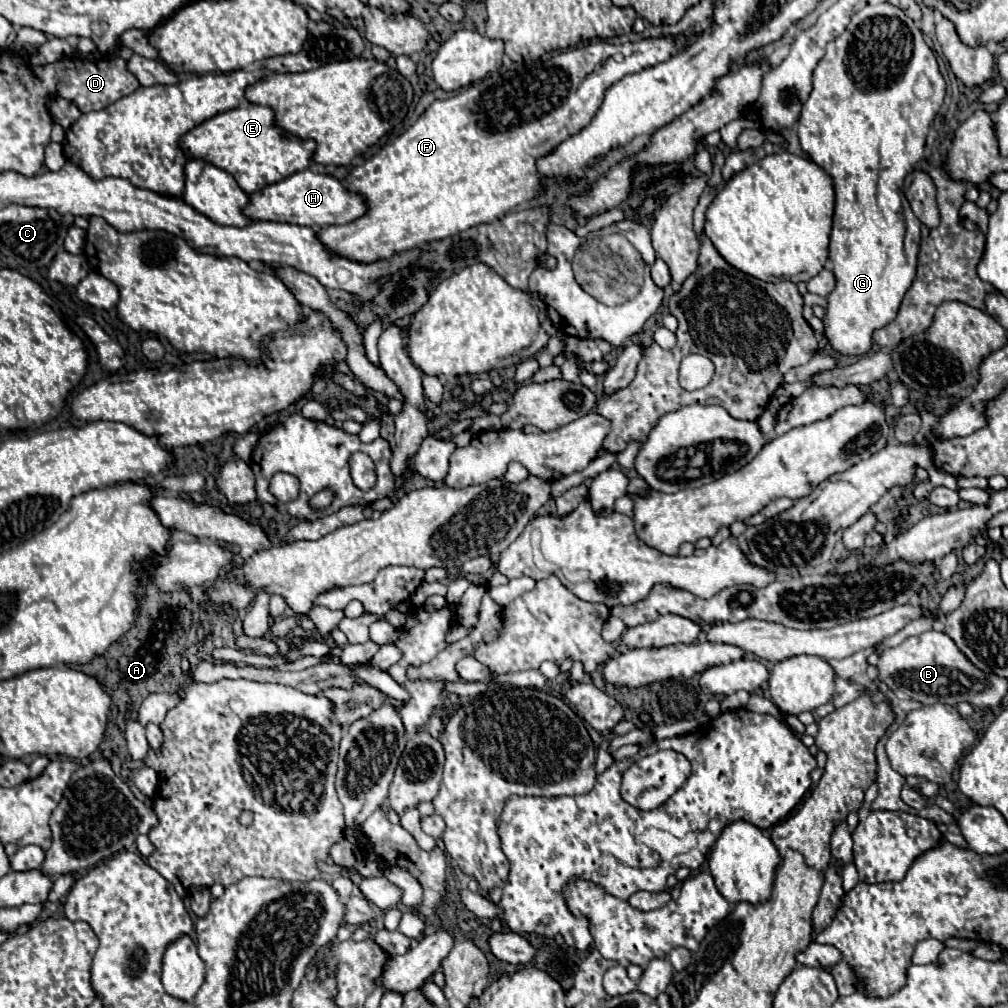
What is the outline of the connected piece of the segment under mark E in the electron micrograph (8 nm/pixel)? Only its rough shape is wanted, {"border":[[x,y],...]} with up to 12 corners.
{"border":[[270,106],[222,112],[182,150],[252,194],[314,162]]}

